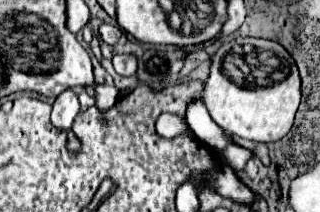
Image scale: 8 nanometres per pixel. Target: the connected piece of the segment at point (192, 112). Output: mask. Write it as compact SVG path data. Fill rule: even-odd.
M202 99L192 101L186 109L186 121L190 125L190 129L194 131L194 135L210 149L214 151L224 151L224 147L230 143L230 137L226 131L218 129L218 125L212 121L212 117L208 115Z

